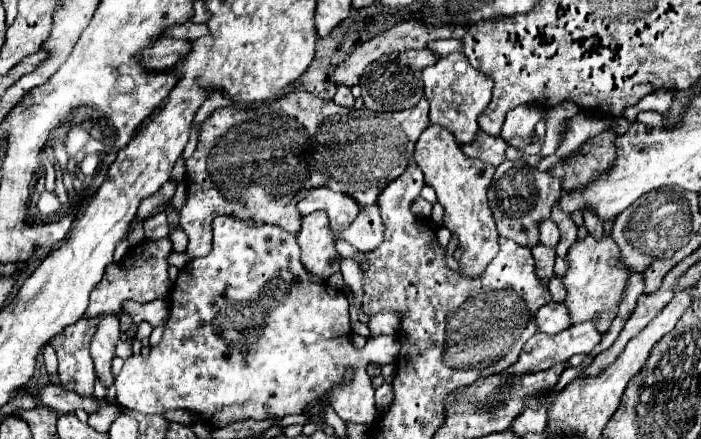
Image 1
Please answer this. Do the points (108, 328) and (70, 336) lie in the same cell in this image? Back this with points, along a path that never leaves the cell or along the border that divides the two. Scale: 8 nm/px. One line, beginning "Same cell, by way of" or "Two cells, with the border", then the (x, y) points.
Two cells, with the border (97, 379), (94, 360), (92, 360), (90, 354), (90, 344), (92, 343), (92, 338), (96, 335), (97, 325), (100, 323), (102, 316)

